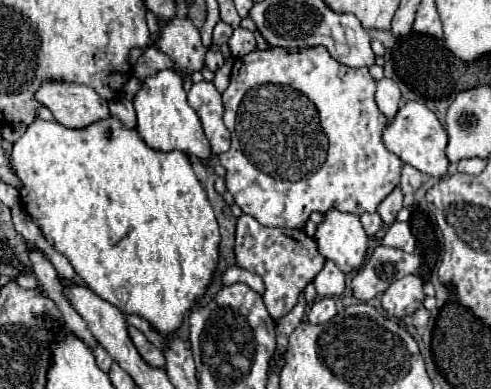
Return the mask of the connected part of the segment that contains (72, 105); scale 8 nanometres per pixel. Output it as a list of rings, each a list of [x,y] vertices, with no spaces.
[[[44,82],[36,92],[36,100],[50,108],[54,118],[66,128],[86,128],[110,116],[108,102],[90,86],[66,82]]]

